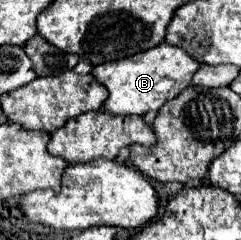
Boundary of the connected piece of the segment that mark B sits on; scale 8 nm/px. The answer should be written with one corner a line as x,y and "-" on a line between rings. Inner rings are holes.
163,42
151,50
129,56
125,60
95,66
93,74
109,90
109,102
103,104
103,108
109,114
143,116
151,110
157,112
167,100
173,100
175,96
179,96
191,84
191,78
199,66
201,64
195,58
187,56
187,52
183,52
183,48

